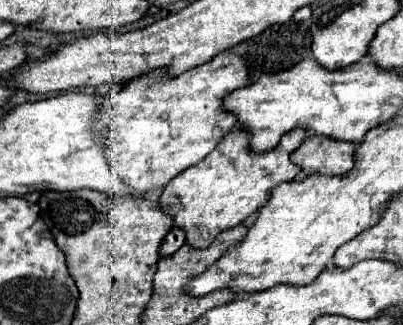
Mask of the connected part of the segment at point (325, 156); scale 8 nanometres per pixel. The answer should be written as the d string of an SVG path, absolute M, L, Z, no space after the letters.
M308 136L294 152L292 162L296 162L306 176L320 172L330 176L346 174L352 166L354 144L352 142L336 142L334 138L324 136Z

